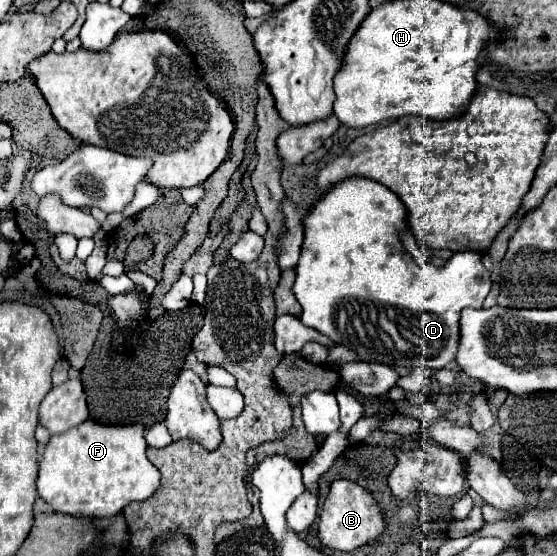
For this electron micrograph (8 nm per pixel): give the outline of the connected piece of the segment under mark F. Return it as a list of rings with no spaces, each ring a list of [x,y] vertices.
[[[88,418],[80,426],[72,430],[60,432],[50,436],[50,442],[44,448],[40,466],[38,466],[38,494],[40,498],[50,504],[56,512],[64,514],[82,514],[94,518],[106,518],[120,512],[130,502],[142,502],[150,498],[160,484],[160,472],[152,466],[146,458],[146,440],[144,428],[140,424],[132,426],[116,426],[116,424],[102,424],[96,418]]]

